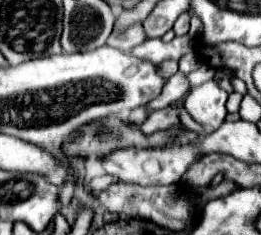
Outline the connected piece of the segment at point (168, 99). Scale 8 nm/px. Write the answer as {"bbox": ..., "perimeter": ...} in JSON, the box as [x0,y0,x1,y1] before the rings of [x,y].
{"bbox":[148,73,190,111],"perimeter":[[[174,73],[174,75],[168,79],[168,83],[164,85],[162,97],[158,97],[158,101],[152,101],[148,107],[150,107],[152,111],[156,111],[156,109],[160,109],[160,107],[168,107],[170,103],[180,101],[180,99],[188,93],[188,89],[190,89],[190,83],[188,83],[186,75],[184,75],[184,73]]]}

